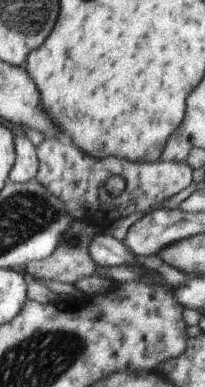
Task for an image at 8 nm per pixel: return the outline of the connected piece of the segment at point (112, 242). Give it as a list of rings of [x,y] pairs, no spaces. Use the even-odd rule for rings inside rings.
[[[97,234],[94,235],[88,255],[92,257],[98,267],[103,266],[122,266],[139,265],[138,259],[124,245],[124,242],[114,239],[112,235]]]

